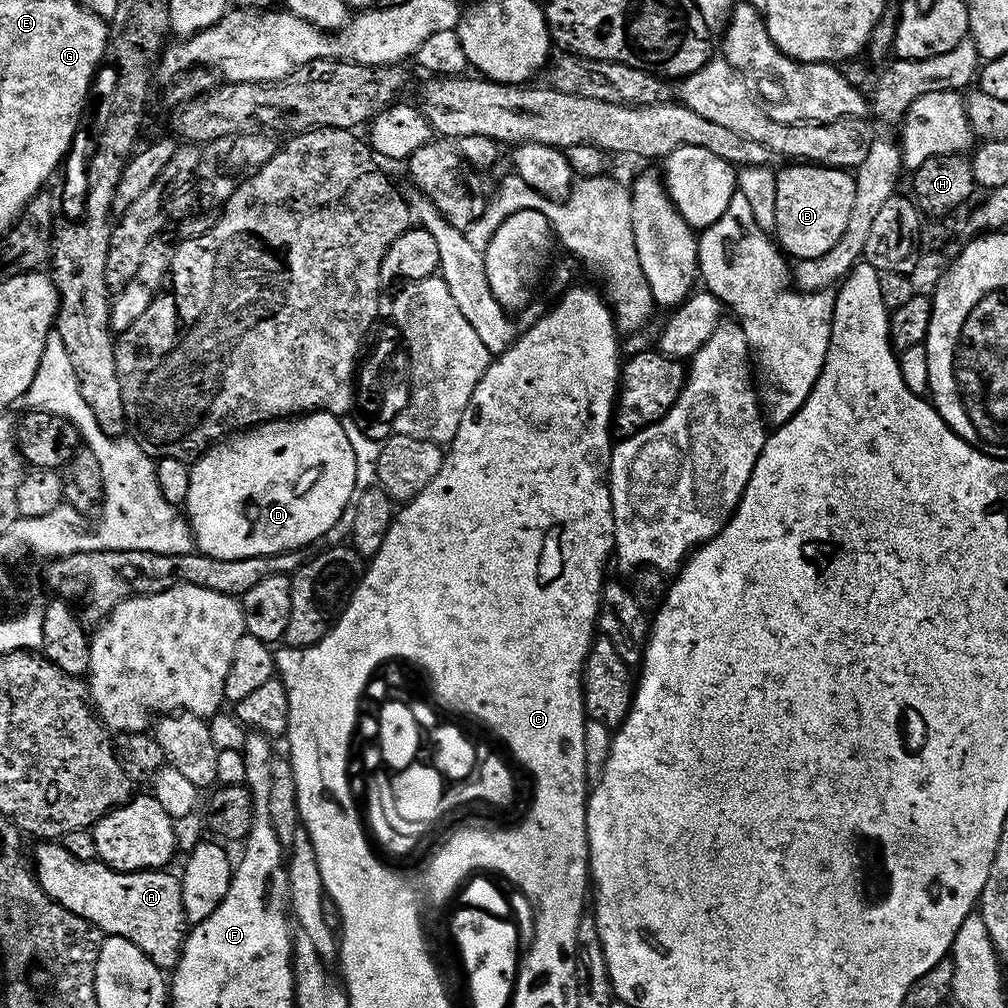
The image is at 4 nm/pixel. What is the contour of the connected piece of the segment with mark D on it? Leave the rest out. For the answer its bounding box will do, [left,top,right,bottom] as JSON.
[186,412,360,559]

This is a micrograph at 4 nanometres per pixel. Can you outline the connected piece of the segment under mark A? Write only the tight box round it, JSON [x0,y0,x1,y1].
[34,842,190,970]

